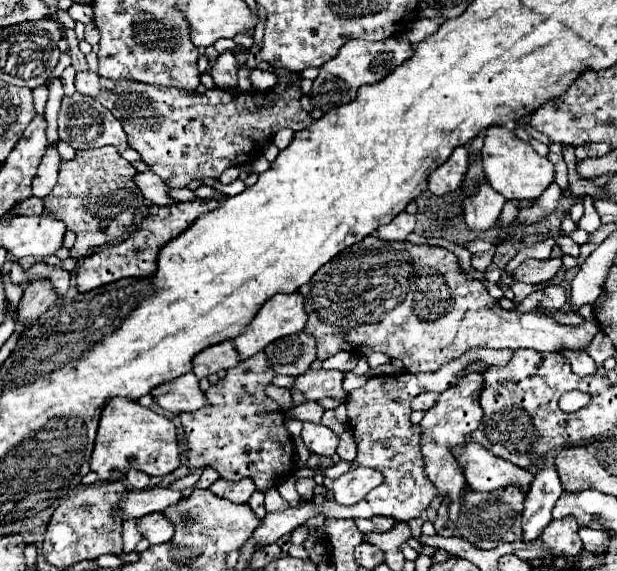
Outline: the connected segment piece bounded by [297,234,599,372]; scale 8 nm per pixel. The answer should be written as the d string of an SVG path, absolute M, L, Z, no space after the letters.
M373 234L329 260L297 292L305 298L305 312L309 320L303 332L315 338L317 360L325 360L341 350L347 350L355 356L367 352L383 352L391 358L401 360L407 372L435 372L473 346L513 350L531 348L539 352L567 348L581 352L599 332L599 324L595 324L595 320L585 320L579 326L561 326L543 312L503 310L499 300L489 296L481 280L461 272L457 256L453 252L411 242L387 242Z

